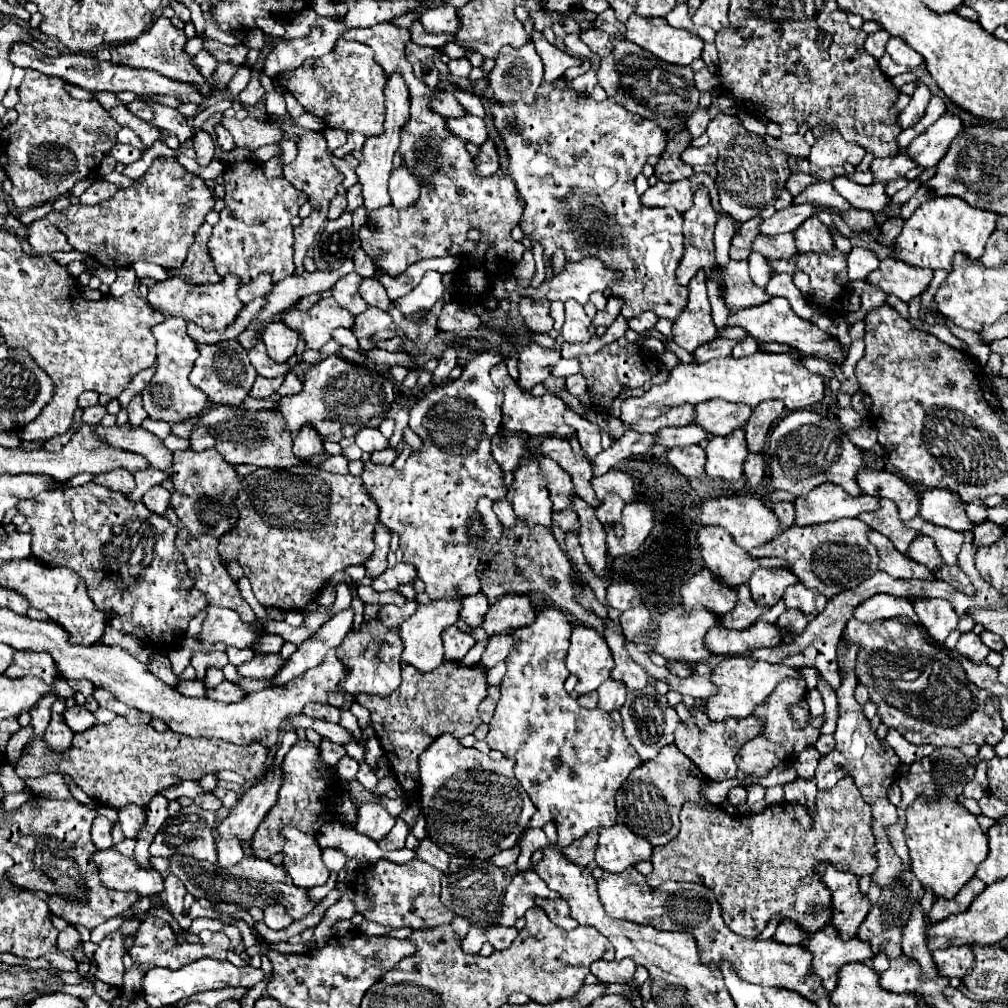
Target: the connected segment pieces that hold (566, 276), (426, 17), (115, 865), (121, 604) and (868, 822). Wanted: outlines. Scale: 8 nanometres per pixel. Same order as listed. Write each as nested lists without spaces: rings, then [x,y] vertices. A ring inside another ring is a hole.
[[[588,256],[576,264],[566,264],[566,270],[554,276],[550,284],[540,284],[536,290],[524,288],[520,294],[532,298],[550,298],[552,302],[566,302],[572,298],[580,304],[586,304],[592,292],[604,292],[620,278],[622,274],[618,270],[610,270],[598,258]]]
[[[440,6],[440,8],[434,8],[434,10],[426,10],[422,16],[420,16],[420,22],[424,26],[426,32],[430,34],[454,34],[456,32],[456,8],[452,6]]]
[[[116,848],[94,852],[92,860],[100,870],[102,884],[110,890],[150,896],[158,894],[162,888],[162,876],[156,870],[140,868],[132,858],[122,856]]]
[[[88,482],[76,488],[40,492],[32,500],[20,502],[18,510],[32,526],[32,556],[44,558],[48,566],[70,566],[80,578],[84,578],[94,606],[100,612],[110,614],[106,624],[134,636],[146,648],[170,648],[186,634],[188,622],[208,606],[204,594],[192,586],[184,560],[176,554],[176,526],[172,526],[164,516],[152,514],[142,502],[128,502],[124,494]]]
[[[842,778],[830,792],[818,792],[816,798],[816,814],[808,816],[804,806],[788,806],[788,802],[772,804],[760,814],[746,814],[746,816],[730,816],[720,806],[692,806],[688,802],[680,812],[680,834],[670,840],[666,846],[658,846],[652,858],[654,870],[648,878],[650,886],[660,886],[668,880],[686,880],[686,882],[700,882],[708,890],[714,892],[718,904],[722,906],[722,914],[726,918],[728,928],[744,938],[758,938],[766,922],[772,914],[782,912],[786,918],[794,918],[802,928],[814,934],[820,926],[830,922],[832,902],[828,888],[818,882],[818,874],[814,870],[816,862],[828,862],[834,868],[844,868],[846,872],[854,872],[858,876],[868,876],[876,868],[874,860],[874,836],[872,836],[872,808],[864,802],[860,790],[852,782],[852,778]]]

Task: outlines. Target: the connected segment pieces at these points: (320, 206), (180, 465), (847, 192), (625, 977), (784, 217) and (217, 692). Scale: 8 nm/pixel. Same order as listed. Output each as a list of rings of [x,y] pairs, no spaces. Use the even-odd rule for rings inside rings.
[[[304,132],[298,138],[298,156],[294,162],[290,162],[288,166],[284,166],[284,178],[296,186],[298,190],[302,190],[312,206],[312,214],[308,218],[302,220],[300,226],[294,228],[294,262],[296,262],[296,272],[294,274],[304,274],[304,258],[310,250],[310,244],[314,242],[316,234],[320,232],[322,224],[328,220],[328,206],[330,200],[336,196],[336,188],[340,186],[340,182],[344,180],[344,174],[340,170],[336,170],[336,166],[332,164],[330,156],[326,154],[326,138],[322,132]]]
[[[210,448],[204,452],[194,450],[174,452],[172,476],[174,476],[172,508],[176,510],[180,522],[188,528],[190,534],[212,534],[214,538],[220,538],[232,528],[232,524],[236,524],[238,514],[234,508],[234,496],[240,490],[240,476],[236,474],[232,464],[220,458],[216,450]],[[222,496],[224,500],[214,500]]]
[[[838,176],[832,180],[832,186],[858,210],[868,210],[874,216],[886,212],[890,206],[890,196],[884,192],[884,182],[874,182],[870,186],[860,186],[846,176]]]
[[[624,958],[624,962],[594,962],[590,970],[602,984],[628,984],[634,978],[636,964]]]
[[[798,204],[798,206],[782,208],[782,210],[774,212],[772,218],[768,218],[760,224],[760,234],[762,236],[776,236],[776,234],[792,232],[796,226],[800,226],[800,222],[814,216],[816,210],[824,210],[824,208],[818,208],[812,204]]]
[[[224,680],[220,686],[206,690],[206,696],[210,700],[218,700],[218,702],[240,702],[242,698],[246,698],[246,692],[238,684]]]

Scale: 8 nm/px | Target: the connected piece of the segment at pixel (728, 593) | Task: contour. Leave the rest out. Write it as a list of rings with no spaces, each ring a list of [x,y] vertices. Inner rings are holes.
[[[708,570],[698,572],[692,580],[688,580],[682,588],[682,606],[684,610],[692,610],[694,606],[704,606],[716,616],[724,616],[726,612],[732,612],[736,606],[736,594],[732,594],[732,588],[720,586]]]

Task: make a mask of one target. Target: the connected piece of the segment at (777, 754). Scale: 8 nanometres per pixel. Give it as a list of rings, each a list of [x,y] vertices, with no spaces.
[[[756,736],[740,748],[740,752],[736,754],[736,766],[744,772],[744,776],[764,778],[784,758],[786,754],[784,750],[780,750],[780,746],[766,740],[764,736]]]

